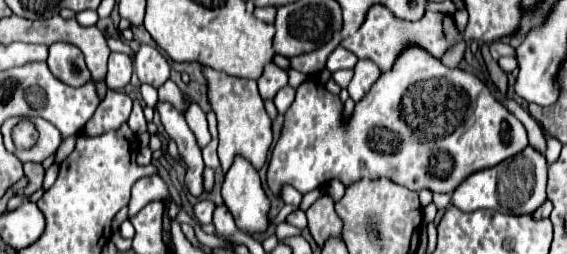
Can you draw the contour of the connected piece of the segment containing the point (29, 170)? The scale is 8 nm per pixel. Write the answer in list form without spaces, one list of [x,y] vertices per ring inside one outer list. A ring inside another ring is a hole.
[[[24,163],[24,177],[28,179],[28,183],[26,183],[24,189],[20,189],[16,193],[16,197],[28,197],[28,195],[32,195],[34,191],[38,191],[42,187],[42,179],[44,179],[42,165],[38,165],[38,163]]]

